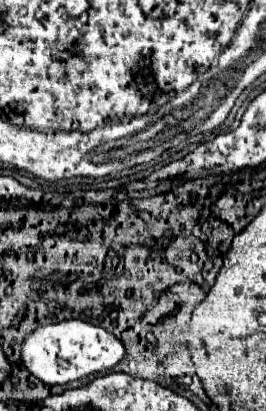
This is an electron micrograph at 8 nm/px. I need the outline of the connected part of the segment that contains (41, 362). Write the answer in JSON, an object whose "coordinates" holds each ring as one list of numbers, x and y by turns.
{"coordinates":[[79,319,61,321,55,325,37,327,21,345,21,361,31,375,47,385,65,385,91,373,111,369,125,355,125,347,119,339,107,333,103,327,89,325]]}

